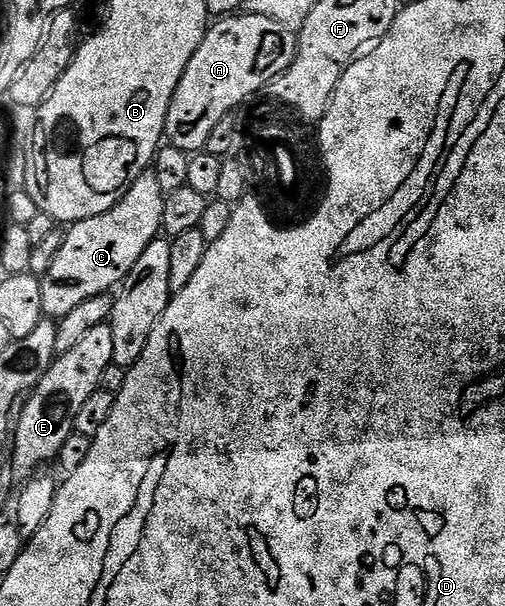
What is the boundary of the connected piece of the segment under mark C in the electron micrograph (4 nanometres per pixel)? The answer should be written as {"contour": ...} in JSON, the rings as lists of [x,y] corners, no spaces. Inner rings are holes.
{"contour":[[[148,169],[143,175],[136,177],[133,185],[124,193],[124,197],[120,197],[120,201],[116,201],[116,205],[112,205],[112,209],[73,224],[66,231],[64,245],[60,245],[56,261],[52,261],[52,269],[48,269],[48,273],[41,276],[43,316],[55,321],[63,319],[68,313],[72,313],[72,309],[76,309],[76,305],[88,301],[88,297],[113,292],[122,280],[128,277],[132,265],[140,261],[140,253],[144,253],[144,249],[148,249],[148,245],[152,245],[152,241],[159,238],[166,196],[166,192],[160,189],[156,181],[156,173]]]}

